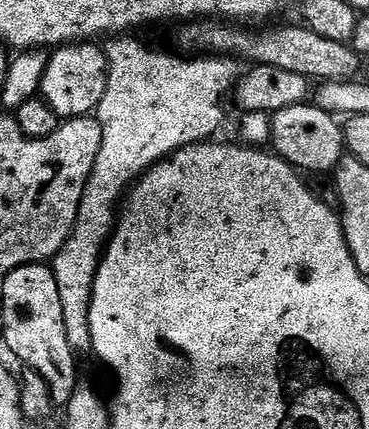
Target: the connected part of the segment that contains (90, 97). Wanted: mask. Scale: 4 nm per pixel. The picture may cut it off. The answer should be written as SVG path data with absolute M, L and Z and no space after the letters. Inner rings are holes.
M69 43L59 46L49 56L48 66L42 75L39 96L57 114L60 119L71 119L74 117L87 117L95 114L100 105L102 95L106 95L106 83L108 82L108 54L103 48L100 49L96 43Z

